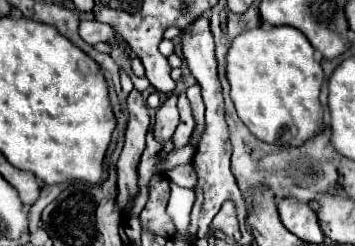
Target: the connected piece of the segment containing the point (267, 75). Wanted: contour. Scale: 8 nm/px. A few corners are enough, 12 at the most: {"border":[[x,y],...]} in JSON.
{"border":[[291,26],[237,36],[237,114],[267,144],[323,130],[323,68]]}

